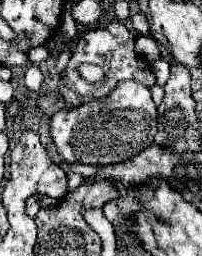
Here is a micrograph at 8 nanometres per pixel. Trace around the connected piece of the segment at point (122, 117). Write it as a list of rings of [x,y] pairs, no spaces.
[[[136,80],[120,82],[108,98],[90,100],[74,110],[60,110],[50,120],[50,138],[56,144],[58,154],[66,162],[78,164],[118,164],[140,152],[144,152],[156,134],[158,112],[150,96],[150,88]]]

